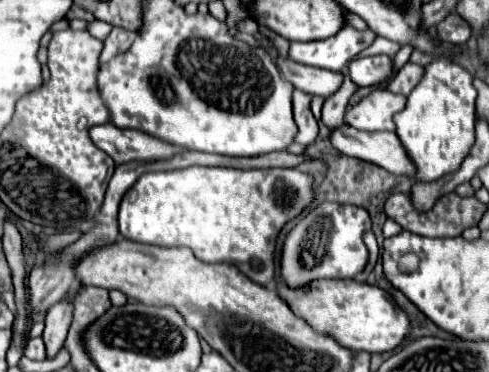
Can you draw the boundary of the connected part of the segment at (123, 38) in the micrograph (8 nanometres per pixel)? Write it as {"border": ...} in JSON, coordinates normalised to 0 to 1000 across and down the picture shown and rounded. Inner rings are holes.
{"border":[[[231,75],[227,91],[215,102],[215,124],[207,140],[207,167],[223,167],[231,151],[260,140],[260,129],[268,129],[272,108],[280,102],[280,86],[264,86],[252,75]]]}

